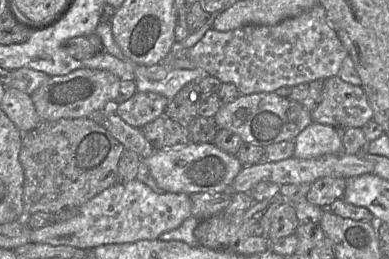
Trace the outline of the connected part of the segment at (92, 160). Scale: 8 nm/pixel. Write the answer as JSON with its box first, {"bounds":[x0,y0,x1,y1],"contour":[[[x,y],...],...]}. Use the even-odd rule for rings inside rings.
{"bounds":[19,117,125,216],"contour":[[[89,117],[42,121],[36,128],[22,133],[19,161],[24,171],[24,216],[44,211],[57,213],[64,208],[79,208],[93,197],[111,187],[118,179],[118,163],[125,150],[101,124]]]}

